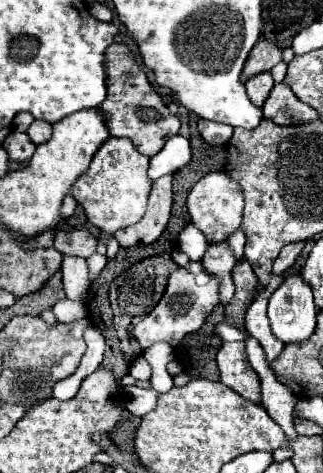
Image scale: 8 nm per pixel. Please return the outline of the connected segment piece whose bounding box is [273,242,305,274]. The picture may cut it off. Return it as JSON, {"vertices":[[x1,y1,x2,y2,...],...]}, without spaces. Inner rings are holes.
{"vertices":[[305,242,287,244,287,246,281,250,281,254,279,254,279,258,275,260,275,264,273,264,273,274,283,274,283,272,295,262,295,258,301,254,303,246,305,246]]}

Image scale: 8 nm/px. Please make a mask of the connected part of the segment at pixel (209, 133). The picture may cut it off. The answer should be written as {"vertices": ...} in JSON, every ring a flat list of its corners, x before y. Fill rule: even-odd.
{"vertices":[[199,120,199,132,207,144,221,146,221,144,227,144,231,140,233,126,211,122,211,120]]}

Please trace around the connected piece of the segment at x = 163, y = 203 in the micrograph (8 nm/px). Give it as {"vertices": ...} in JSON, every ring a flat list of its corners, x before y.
{"vertices":[[163,176,157,182,153,182,145,216,137,224,115,232,119,246,131,248,137,244,153,244,163,234,169,222,171,204,173,204,173,176]]}

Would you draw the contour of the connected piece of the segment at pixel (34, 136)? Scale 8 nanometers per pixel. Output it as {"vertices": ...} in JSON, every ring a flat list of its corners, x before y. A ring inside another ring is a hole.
{"vertices":[[35,120,29,130,27,130,29,138,35,142,35,144,43,144,45,140,49,140,51,136,51,124,49,122,43,122,43,120]]}

